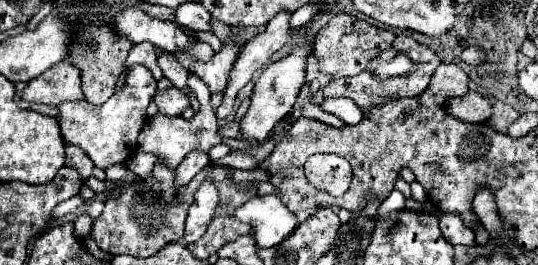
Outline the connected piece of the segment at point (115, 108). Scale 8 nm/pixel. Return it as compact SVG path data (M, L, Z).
M136 65L136 69L132 67L128 83L120 89L120 93L112 95L112 99L108 99L100 107L86 105L86 107L78 109L76 121L74 121L74 103L72 101L62 103L58 107L62 135L68 143L80 145L86 151L86 155L92 159L92 163L100 169L108 169L114 163L124 163L136 151L136 137L138 137L142 125L146 123L146 117L148 117L146 107L154 93L156 93L156 81L154 81L150 69L146 69L144 65Z

